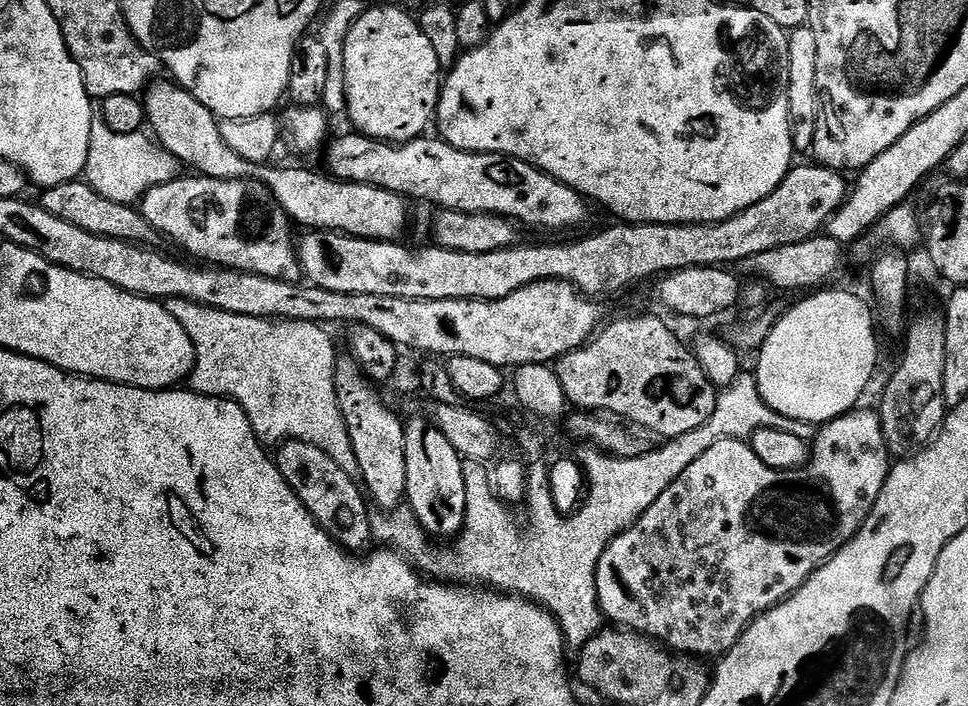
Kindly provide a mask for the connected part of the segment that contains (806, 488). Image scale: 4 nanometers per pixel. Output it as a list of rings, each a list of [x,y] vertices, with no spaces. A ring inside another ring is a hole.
[[[853,410],[847,416],[841,416],[831,426],[819,429],[816,436],[816,444],[811,445],[810,459],[806,465],[806,473],[801,480],[795,480],[792,472],[776,472],[768,468],[754,454],[751,443],[743,439],[720,440],[710,446],[708,450],[696,462],[692,462],[685,472],[661,494],[657,501],[650,506],[650,510],[643,513],[639,520],[628,531],[617,536],[607,550],[604,551],[596,571],[596,585],[598,586],[598,602],[600,611],[604,613],[605,621],[614,623],[624,630],[631,630],[639,635],[651,638],[659,642],[665,649],[676,654],[689,652],[689,657],[716,656],[723,657],[740,641],[744,631],[748,629],[759,616],[769,612],[784,603],[789,596],[807,582],[824,564],[828,563],[839,552],[842,545],[848,543],[865,522],[872,508],[878,502],[882,494],[882,486],[886,482],[890,471],[890,453],[886,446],[886,438],[882,434],[882,422],[875,411],[860,412]]]

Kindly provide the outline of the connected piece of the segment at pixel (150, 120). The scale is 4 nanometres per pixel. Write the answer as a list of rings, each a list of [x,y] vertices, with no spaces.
[[[168,78],[157,79],[143,93],[142,103],[147,127],[152,127],[151,135],[158,144],[160,139],[161,146],[174,159],[189,164],[193,173],[209,176],[211,180],[248,180],[255,177],[252,175],[258,172],[257,165],[226,146],[220,133],[220,120],[179,84]]]

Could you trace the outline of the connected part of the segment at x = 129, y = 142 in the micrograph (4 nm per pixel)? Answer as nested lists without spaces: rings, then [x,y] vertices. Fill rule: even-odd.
[[[102,122],[93,123],[86,183],[98,194],[102,194],[102,198],[115,204],[135,205],[143,197],[146,191],[144,160],[151,158],[153,144],[153,141],[147,135],[145,136],[140,132],[119,136],[110,130],[110,126]]]

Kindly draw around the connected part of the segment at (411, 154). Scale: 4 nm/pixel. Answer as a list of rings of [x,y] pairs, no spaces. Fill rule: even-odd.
[[[351,134],[333,139],[327,145],[328,169],[331,179],[345,184],[373,184],[387,192],[396,192],[402,198],[413,196],[416,200],[429,200],[441,204],[448,212],[483,214],[488,218],[503,218],[508,222],[521,220],[532,228],[545,228],[548,232],[560,232],[563,228],[576,228],[584,220],[585,197],[560,181],[548,176],[539,168],[533,168],[525,160],[513,160],[507,156],[494,156],[491,152],[463,152],[439,138],[421,138],[410,146],[393,146],[387,142],[369,140],[367,136]]]

